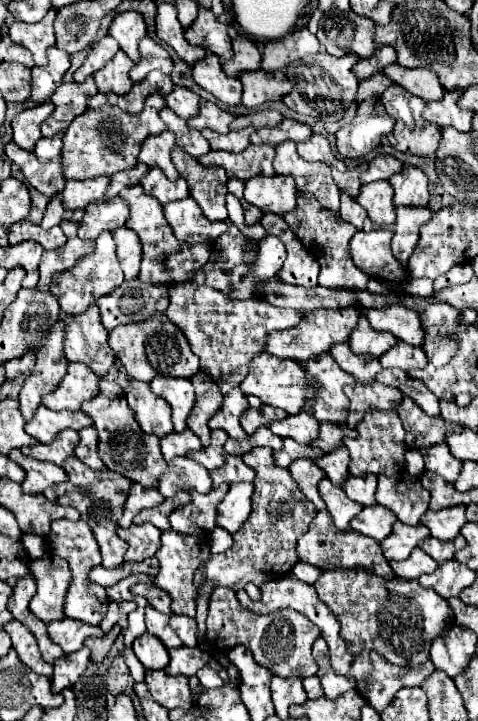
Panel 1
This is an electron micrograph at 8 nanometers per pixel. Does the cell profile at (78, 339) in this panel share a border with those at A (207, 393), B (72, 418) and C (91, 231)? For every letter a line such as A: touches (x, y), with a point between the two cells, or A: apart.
A: apart
B: apart
C: apart

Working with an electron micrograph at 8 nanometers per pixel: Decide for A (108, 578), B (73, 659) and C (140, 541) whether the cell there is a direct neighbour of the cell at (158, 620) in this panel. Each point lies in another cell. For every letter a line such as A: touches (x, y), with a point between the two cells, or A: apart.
A: apart
B: apart
C: apart

